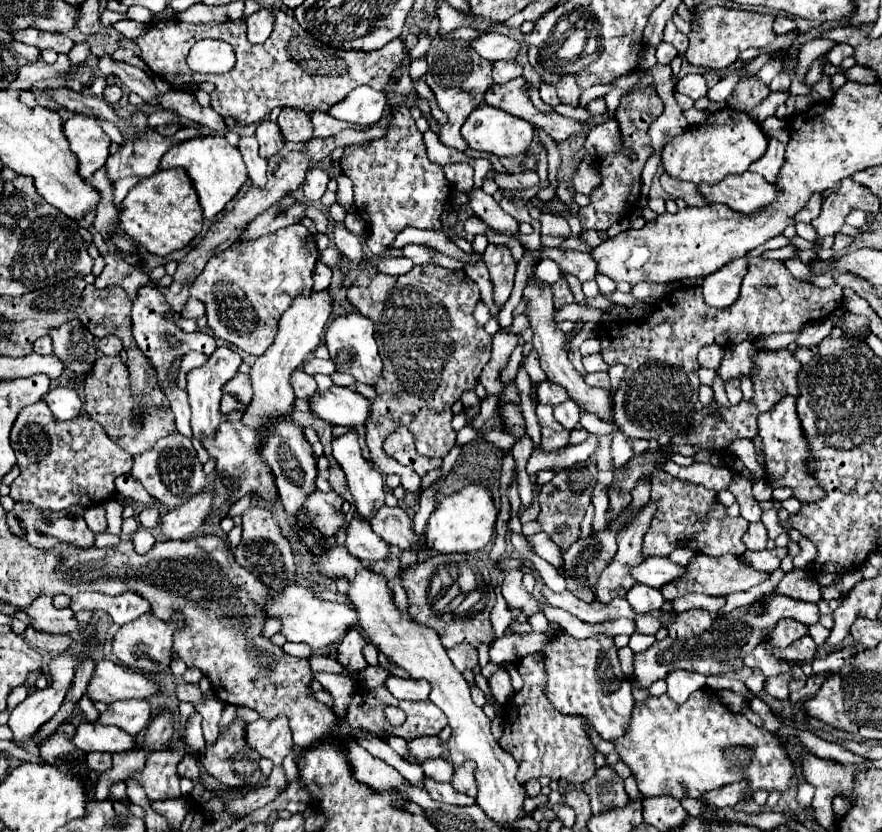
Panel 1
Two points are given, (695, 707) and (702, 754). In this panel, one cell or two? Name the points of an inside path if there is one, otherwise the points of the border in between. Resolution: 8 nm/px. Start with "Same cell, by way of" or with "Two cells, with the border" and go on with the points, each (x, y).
Same cell, by way of (693, 731)

